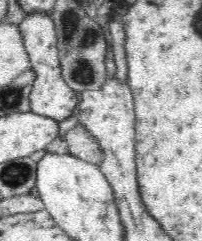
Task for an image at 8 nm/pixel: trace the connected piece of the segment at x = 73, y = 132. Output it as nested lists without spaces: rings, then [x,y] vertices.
[[[81,124],[67,130],[63,139],[69,154],[96,165],[102,162],[104,152],[100,144]]]

